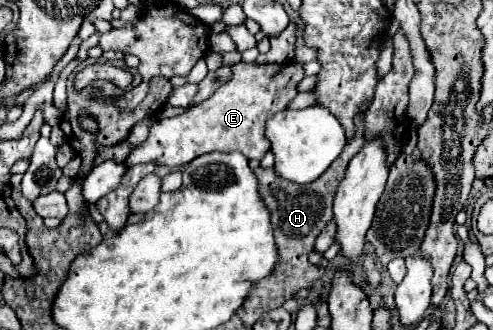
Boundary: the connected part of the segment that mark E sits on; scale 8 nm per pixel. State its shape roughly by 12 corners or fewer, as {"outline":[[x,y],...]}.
{"outline":[[234,63],[212,97],[160,119],[128,167],[212,151],[262,159],[266,119],[304,65]]}

